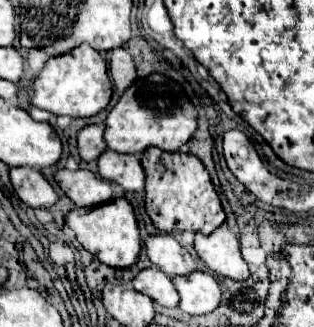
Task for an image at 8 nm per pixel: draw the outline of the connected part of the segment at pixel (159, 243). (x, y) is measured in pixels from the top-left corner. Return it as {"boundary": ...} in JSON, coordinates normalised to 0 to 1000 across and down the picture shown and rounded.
{"boundary":[[[471,722],[459,734],[465,777],[490,813],[503,813],[535,850],[586,844],[624,826],[624,807],[599,765],[586,765],[548,722]]]}

